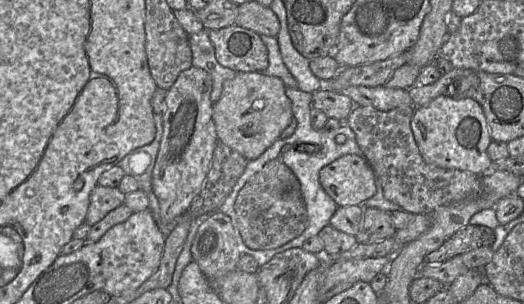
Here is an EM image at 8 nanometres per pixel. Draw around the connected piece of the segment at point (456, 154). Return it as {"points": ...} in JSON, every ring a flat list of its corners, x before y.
{"points":[[440,95,427,105,415,107,411,129,419,151,428,164,468,171,478,176,491,171,493,161,487,148,492,138,482,107,475,100]]}

